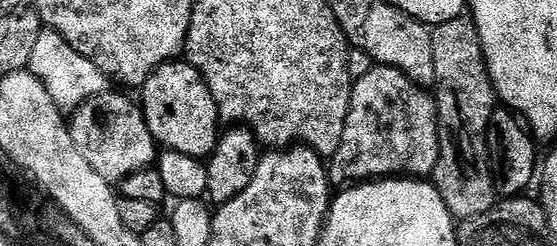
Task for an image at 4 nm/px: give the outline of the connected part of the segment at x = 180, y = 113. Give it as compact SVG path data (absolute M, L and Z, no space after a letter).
M184 59L160 65L145 79L142 92L146 127L150 127L150 135L154 135L157 146L194 158L211 157L216 150L222 122L218 115L218 107L214 103L214 95L210 95L210 87L194 66Z

